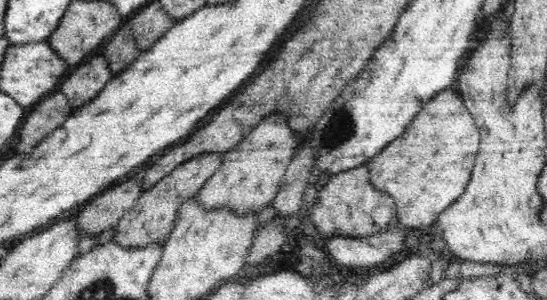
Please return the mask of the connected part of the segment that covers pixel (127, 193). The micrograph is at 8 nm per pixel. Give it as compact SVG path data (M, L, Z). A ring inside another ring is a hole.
M129 178L112 189L94 196L77 215L79 238L99 235L107 229L115 228L119 219L135 207L142 192L142 183Z

